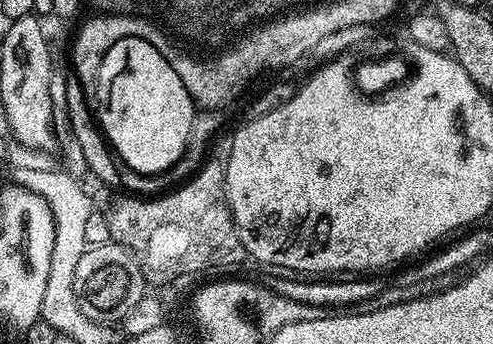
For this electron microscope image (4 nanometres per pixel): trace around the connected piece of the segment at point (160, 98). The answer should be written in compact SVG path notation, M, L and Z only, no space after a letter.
M126 38L124 40L119 40L118 43L114 44L114 46L106 52L106 56L102 60L100 74L96 78L94 110L98 115L98 126L104 137L110 143L115 157L119 159L119 161L125 162L130 168L137 170L140 174L162 174L164 171L169 170L178 159L184 156L184 149L188 143L190 128L192 127L192 120L194 117L193 100L184 94L183 86L180 86L180 82L178 82L176 76L172 74L172 70L169 70L168 66L165 66L164 59L166 58L162 56L162 52L158 52L158 48L154 48L154 44L150 44L141 38Z

